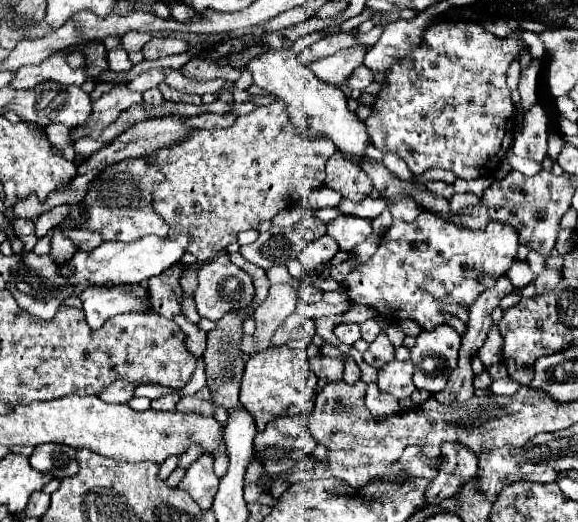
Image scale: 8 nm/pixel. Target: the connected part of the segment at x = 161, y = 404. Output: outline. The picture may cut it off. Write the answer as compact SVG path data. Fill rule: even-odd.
M173 391L173 393L169 393L169 395L161 397L161 399L155 399L151 403L151 407L157 409L157 411L175 411L175 405L179 401L181 401L181 393L179 391Z

